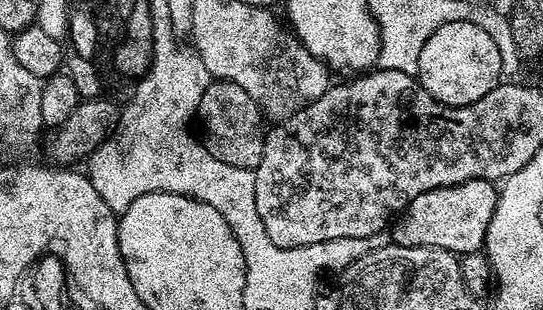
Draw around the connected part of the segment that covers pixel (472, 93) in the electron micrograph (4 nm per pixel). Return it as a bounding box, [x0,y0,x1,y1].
[415,20,503,107]

